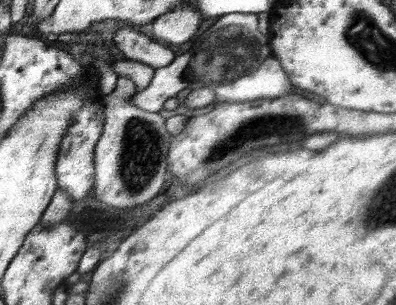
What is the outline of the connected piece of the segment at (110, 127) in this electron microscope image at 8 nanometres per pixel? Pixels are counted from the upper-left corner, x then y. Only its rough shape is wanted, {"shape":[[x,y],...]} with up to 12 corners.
{"shape":[[118,76],[99,98],[94,199],[130,209],[165,187],[165,119]]}

